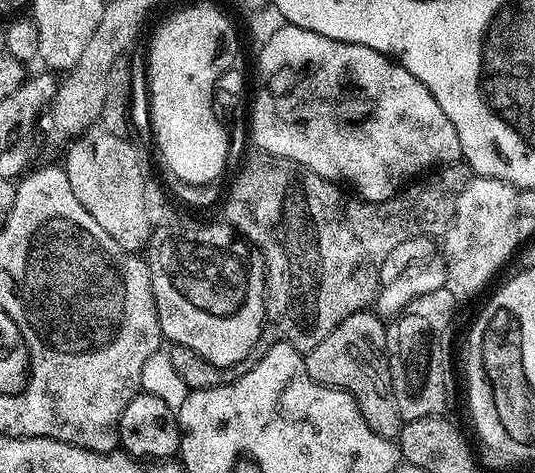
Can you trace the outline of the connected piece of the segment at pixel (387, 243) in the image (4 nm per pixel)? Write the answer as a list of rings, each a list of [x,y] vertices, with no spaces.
[[[263,152],[253,153],[253,158],[249,157],[247,161],[239,167],[238,175],[232,182],[232,187],[226,190],[226,198],[228,194],[228,203],[224,206],[223,221],[231,226],[237,234],[243,236],[258,251],[261,258],[264,259],[264,289],[266,291],[266,318],[269,323],[284,322],[288,318],[288,313],[296,306],[296,338],[294,337],[294,345],[297,350],[307,352],[312,347],[317,346],[322,340],[326,340],[326,336],[330,336],[330,332],[334,332],[334,328],[338,328],[338,324],[342,324],[342,320],[346,320],[346,316],[354,316],[360,310],[368,310],[376,301],[377,293],[381,287],[380,273],[382,272],[382,264],[386,260],[386,255],[395,248],[397,244],[402,244],[402,240],[414,240],[415,238],[439,239],[448,233],[452,221],[454,220],[454,212],[458,208],[458,196],[462,196],[462,192],[466,188],[466,184],[470,181],[470,171],[464,164],[444,164],[439,167],[436,172],[438,180],[430,180],[425,177],[421,184],[413,183],[405,192],[404,200],[394,200],[396,202],[396,214],[390,214],[390,204],[384,202],[366,202],[359,196],[351,196],[352,198],[340,198],[341,187],[335,182],[331,182],[329,178],[318,176],[314,172],[310,172],[305,166],[299,166],[297,162],[291,162],[285,158],[279,158],[273,154]]]

